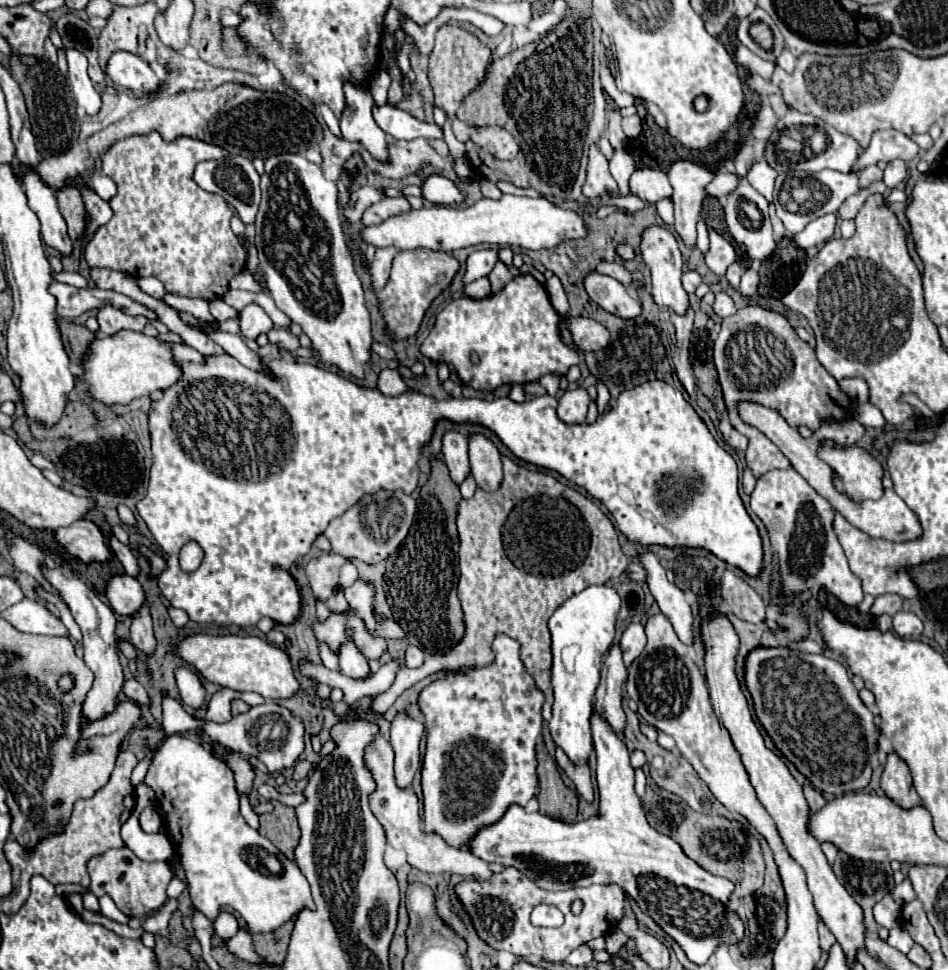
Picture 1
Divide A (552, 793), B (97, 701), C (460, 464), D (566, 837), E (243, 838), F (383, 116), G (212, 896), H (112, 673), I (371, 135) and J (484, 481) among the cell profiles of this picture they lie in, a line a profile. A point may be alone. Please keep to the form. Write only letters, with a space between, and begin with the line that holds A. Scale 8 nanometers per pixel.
A
B H
C
D
E G
F
I
J

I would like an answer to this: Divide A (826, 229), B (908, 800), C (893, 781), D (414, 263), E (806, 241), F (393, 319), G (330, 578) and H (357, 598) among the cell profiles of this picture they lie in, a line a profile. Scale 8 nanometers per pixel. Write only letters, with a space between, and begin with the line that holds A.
A E
B C
D F
G
H

